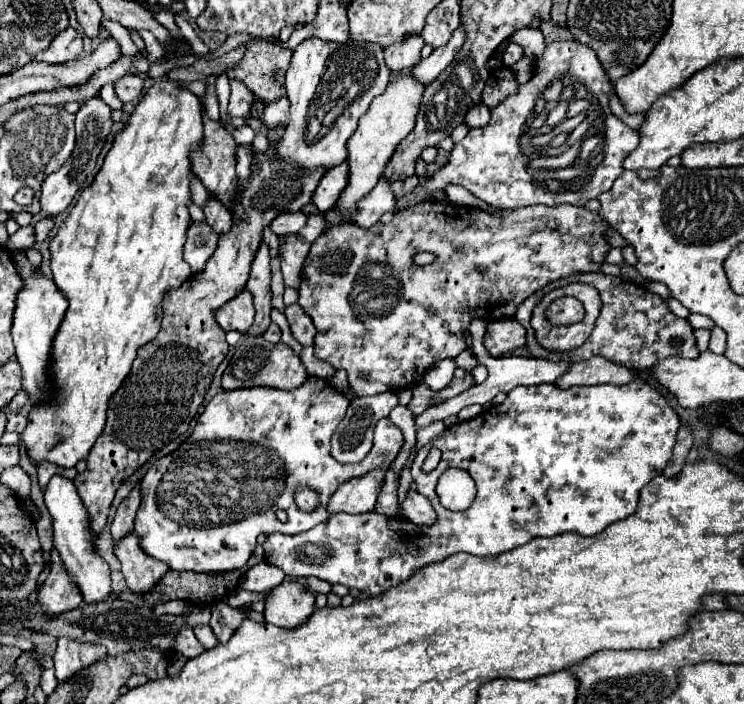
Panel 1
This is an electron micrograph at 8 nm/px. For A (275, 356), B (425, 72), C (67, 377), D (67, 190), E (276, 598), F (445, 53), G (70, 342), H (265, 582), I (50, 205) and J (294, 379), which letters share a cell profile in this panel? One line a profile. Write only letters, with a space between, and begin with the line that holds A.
A J
B F
C G
D I
E
H

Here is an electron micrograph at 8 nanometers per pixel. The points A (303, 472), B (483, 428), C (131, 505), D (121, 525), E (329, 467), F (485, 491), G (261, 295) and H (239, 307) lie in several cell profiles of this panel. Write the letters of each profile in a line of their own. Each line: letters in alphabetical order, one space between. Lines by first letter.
A E
B F
C D
G
H

